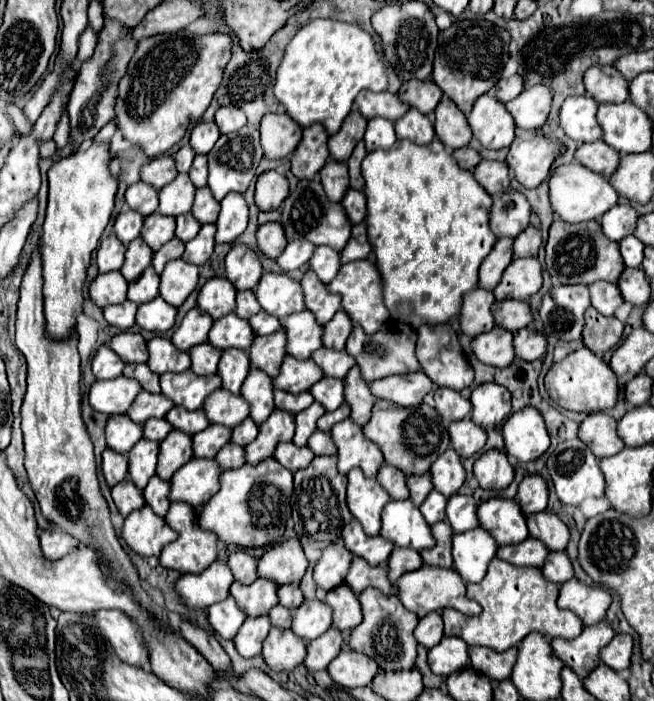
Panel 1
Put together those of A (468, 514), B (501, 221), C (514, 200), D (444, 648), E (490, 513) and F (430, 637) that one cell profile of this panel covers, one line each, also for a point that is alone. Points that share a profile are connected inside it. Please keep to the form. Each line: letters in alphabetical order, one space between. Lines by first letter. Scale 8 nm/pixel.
A
B C
D
E
F

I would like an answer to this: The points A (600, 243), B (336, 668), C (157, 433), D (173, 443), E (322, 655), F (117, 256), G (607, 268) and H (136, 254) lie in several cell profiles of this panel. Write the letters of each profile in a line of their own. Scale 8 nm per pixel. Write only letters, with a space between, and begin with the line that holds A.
A G
B
C
D
E
F
H

